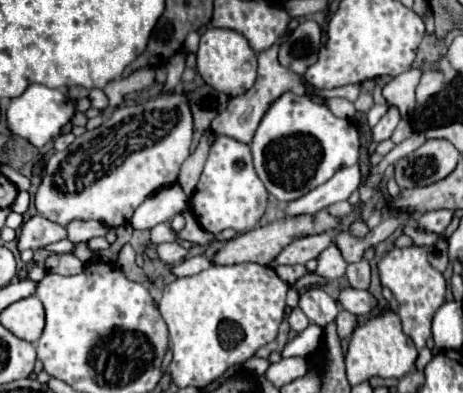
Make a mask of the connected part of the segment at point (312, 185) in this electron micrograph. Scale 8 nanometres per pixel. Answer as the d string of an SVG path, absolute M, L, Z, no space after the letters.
M284 93L278 101L274 101L274 105L270 105L266 115L262 117L256 135L250 143L250 149L256 173L268 193L282 203L290 203L326 183L340 167L354 165L360 157L360 133L350 119L336 117L324 103L312 101L308 95L298 97L294 93Z

